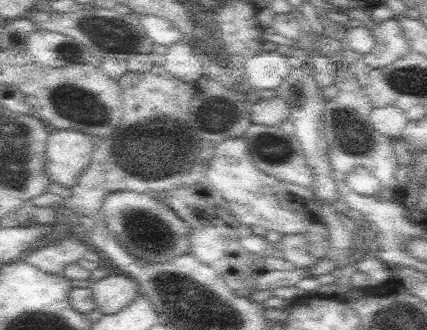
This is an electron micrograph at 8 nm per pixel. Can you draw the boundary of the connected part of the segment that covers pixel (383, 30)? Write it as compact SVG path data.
M397 19L369 24L375 35L375 46L370 53L363 55L366 64L374 69L386 67L401 59L411 50L402 26Z

